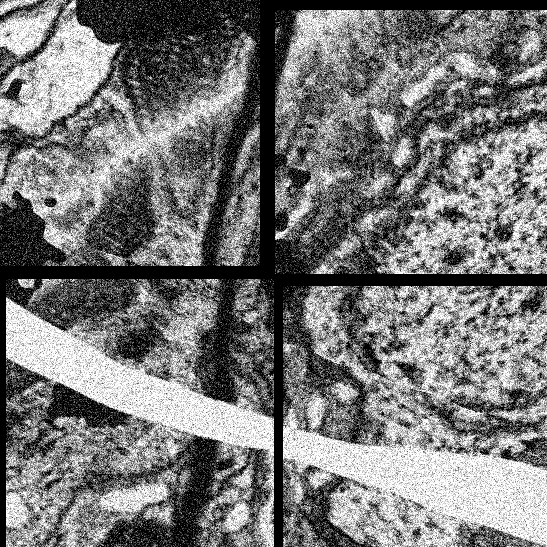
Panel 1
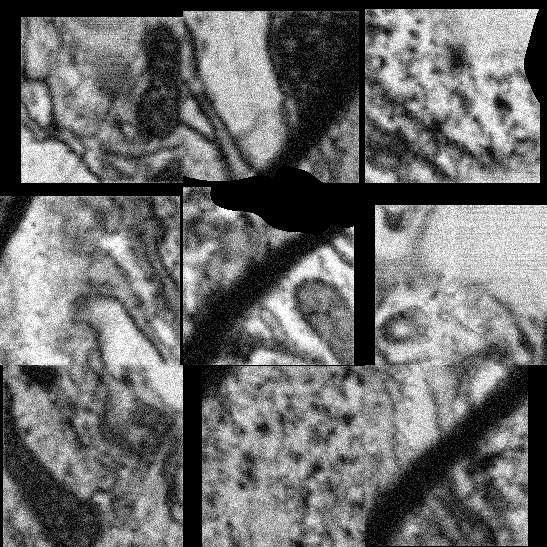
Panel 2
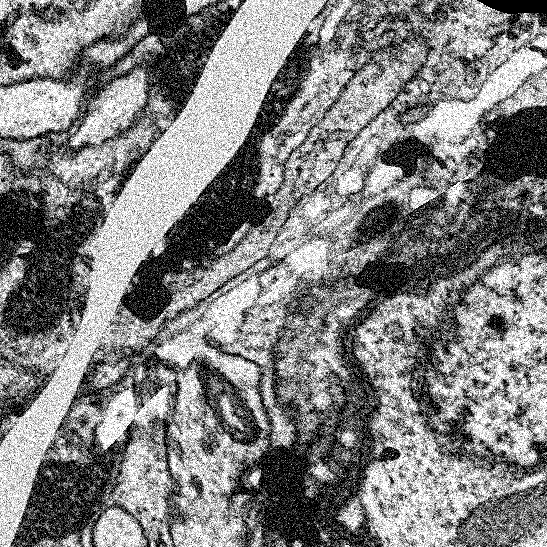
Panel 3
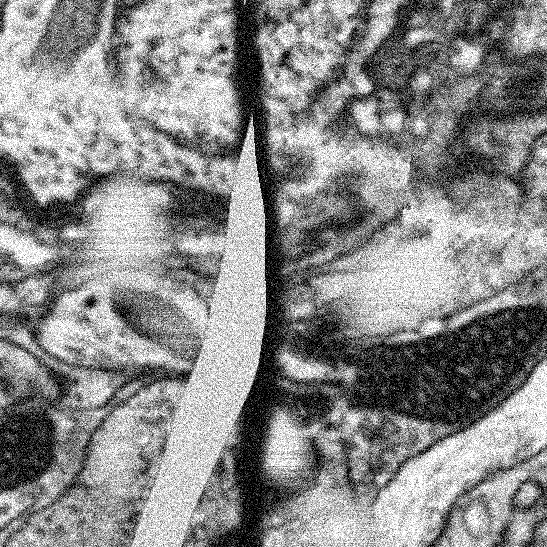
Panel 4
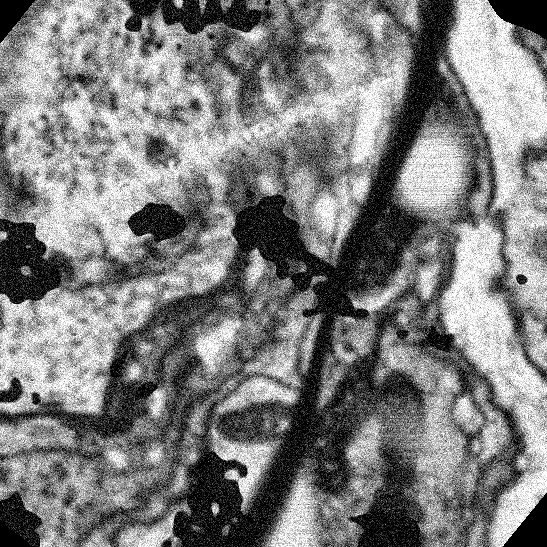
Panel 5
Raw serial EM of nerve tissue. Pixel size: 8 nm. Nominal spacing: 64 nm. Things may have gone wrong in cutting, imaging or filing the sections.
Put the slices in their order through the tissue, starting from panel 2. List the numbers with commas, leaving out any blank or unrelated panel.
2, 1, 4, 5, 3

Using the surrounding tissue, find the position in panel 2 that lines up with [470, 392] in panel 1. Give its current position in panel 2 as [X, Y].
[336, 387]

